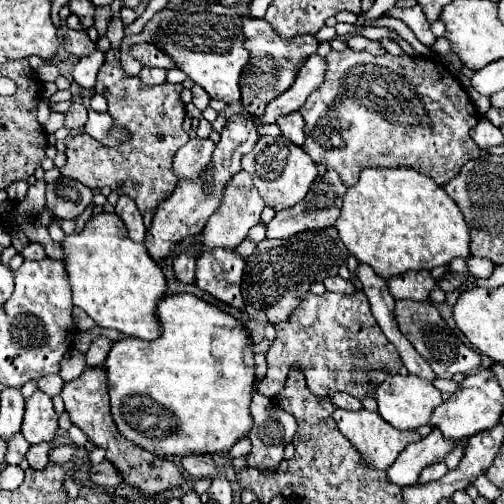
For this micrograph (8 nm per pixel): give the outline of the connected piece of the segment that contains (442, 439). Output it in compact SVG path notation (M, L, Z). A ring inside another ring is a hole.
M433 428L429 436L421 438L419 442L409 444L397 460L387 468L389 480L393 480L397 486L413 486L417 484L417 478L425 466L431 466L435 462L443 462L445 456L457 446L465 444L465 440L451 440L447 436L441 436L443 432L439 428Z

